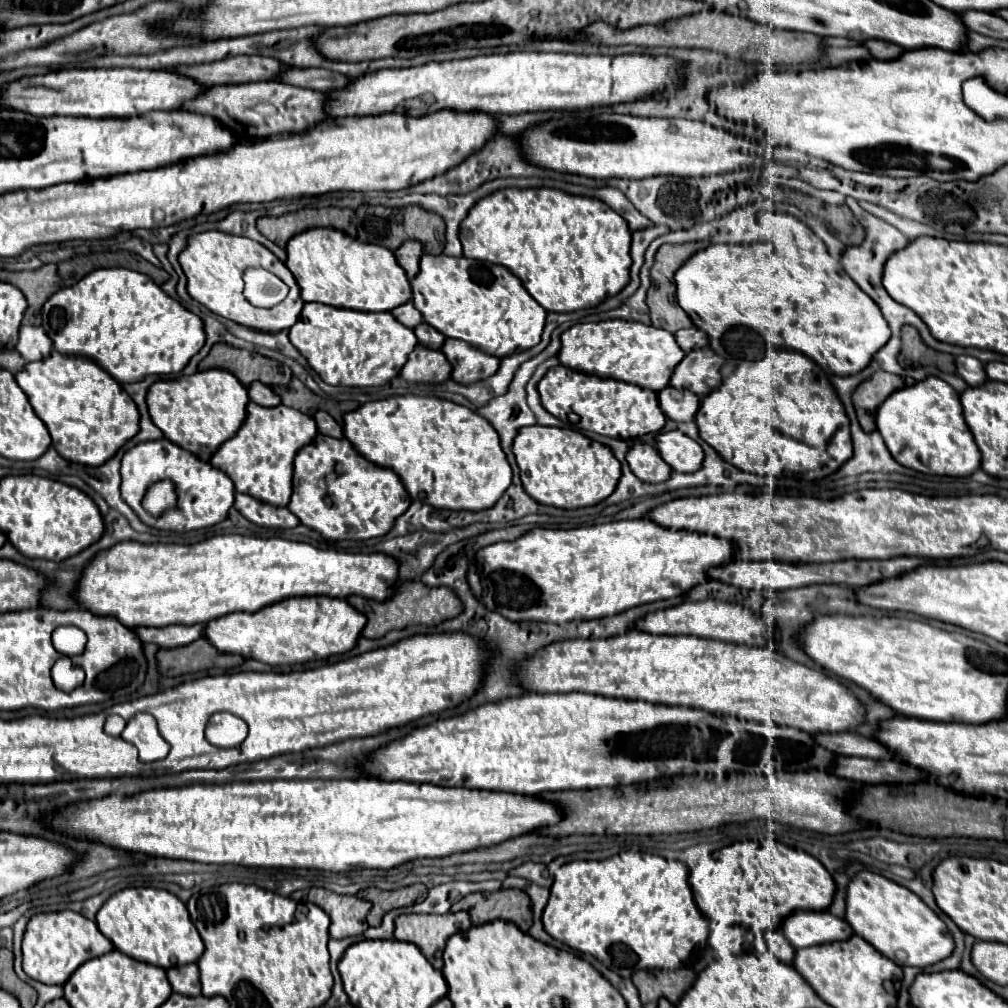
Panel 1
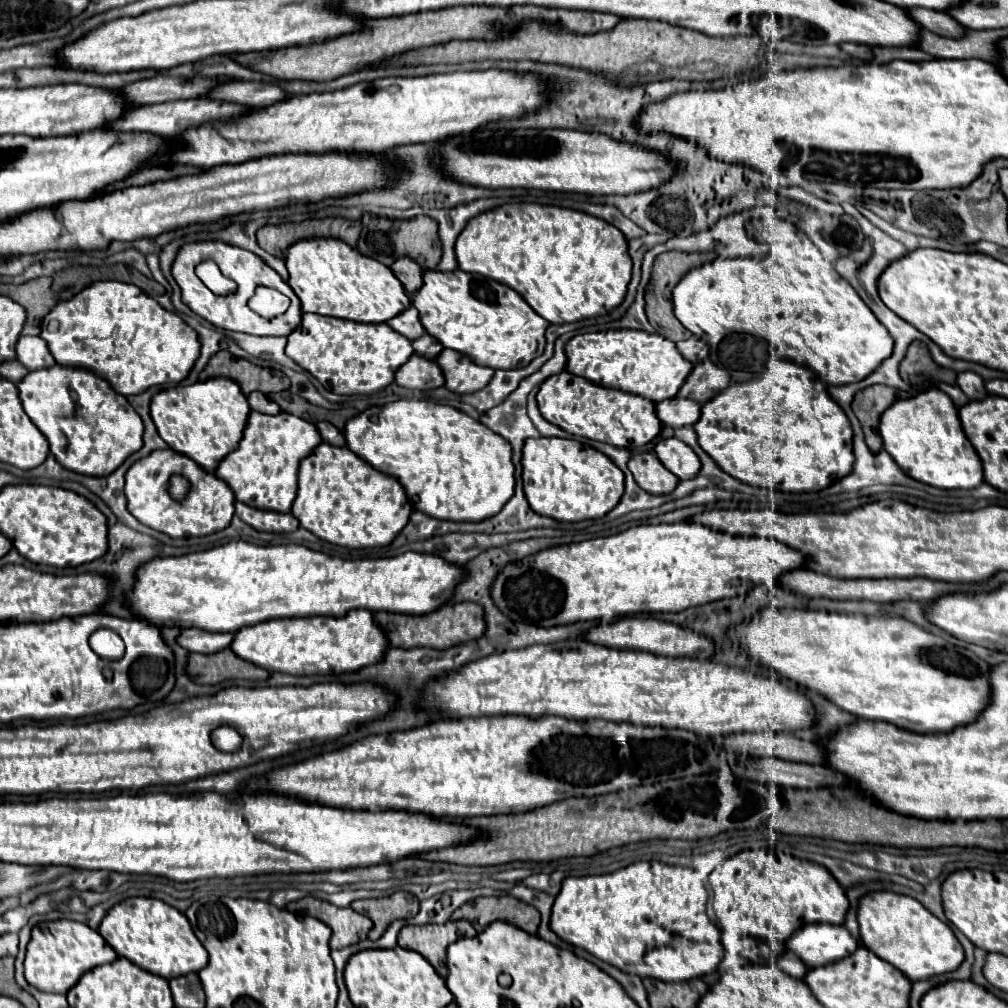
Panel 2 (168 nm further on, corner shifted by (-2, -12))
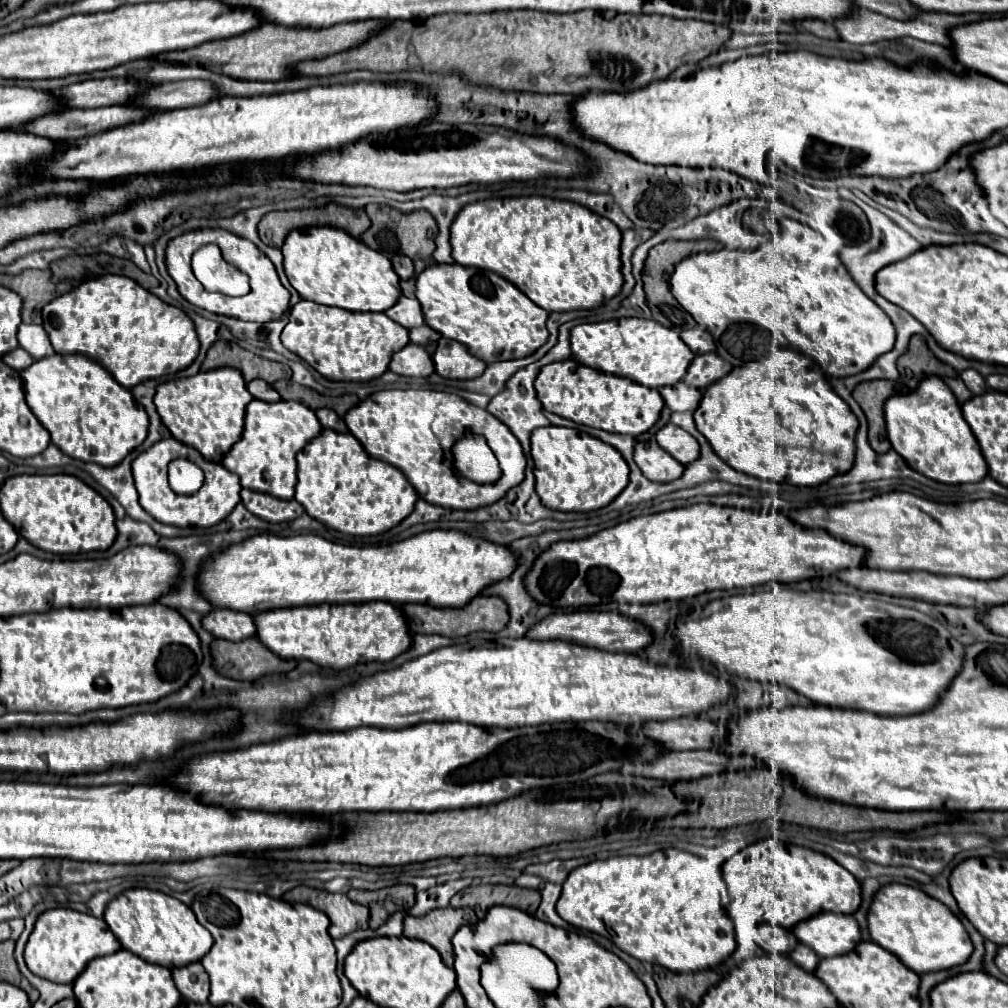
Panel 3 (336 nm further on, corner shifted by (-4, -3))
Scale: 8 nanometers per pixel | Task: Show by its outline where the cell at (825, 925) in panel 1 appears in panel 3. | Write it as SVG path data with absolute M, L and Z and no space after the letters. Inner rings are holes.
M819 913L793 927L793 935L811 947L821 959L853 951L861 941L859 925L853 915Z

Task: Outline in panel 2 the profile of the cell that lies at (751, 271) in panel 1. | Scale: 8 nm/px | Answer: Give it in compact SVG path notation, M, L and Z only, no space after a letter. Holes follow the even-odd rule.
M777 220L775 226L787 226L785 248L773 248L763 258L717 258L687 272L671 294L675 316L695 336L701 334L699 338L711 348L729 332L753 334L751 352L768 352L783 360L795 360L817 372L827 386L867 378L891 356L891 334L857 296L851 284L821 256L807 234L785 220Z

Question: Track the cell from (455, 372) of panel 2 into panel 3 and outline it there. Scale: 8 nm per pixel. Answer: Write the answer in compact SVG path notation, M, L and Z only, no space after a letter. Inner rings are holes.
M441 337L433 353L435 371L447 379L475 379L485 371L485 363L467 353L467 349L451 339Z

